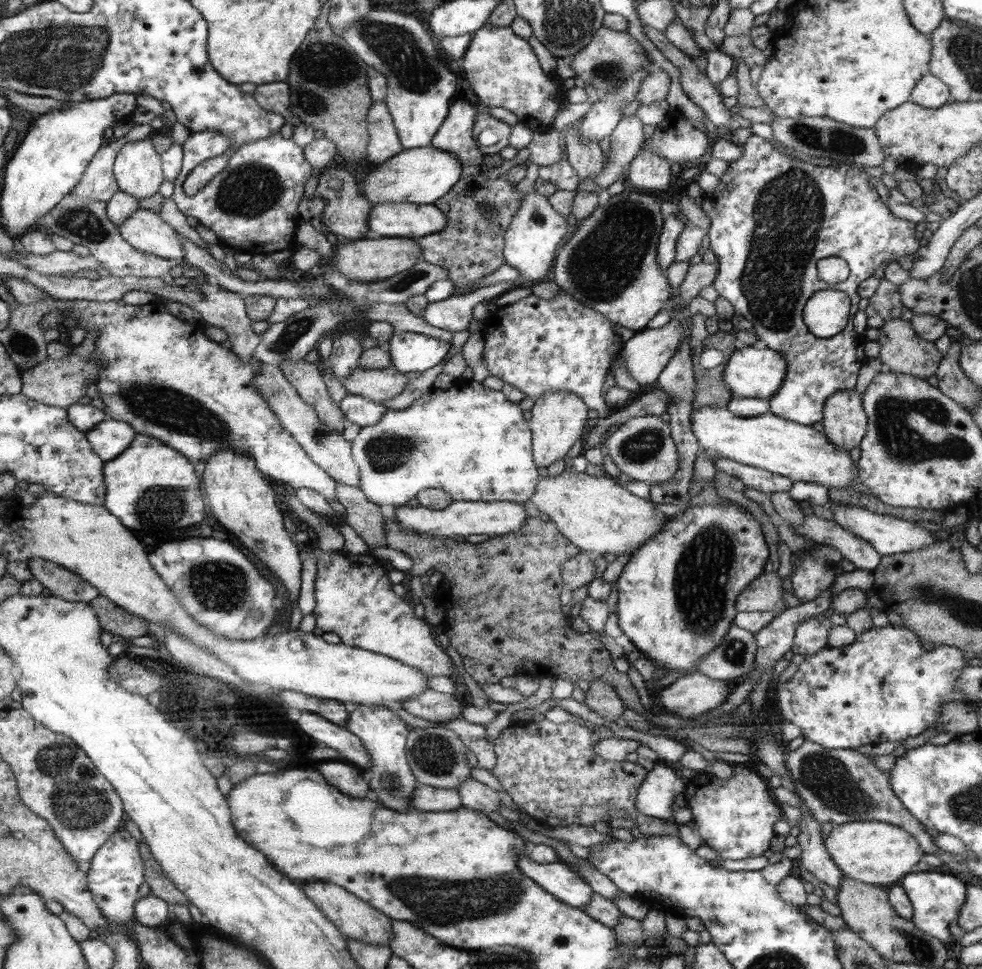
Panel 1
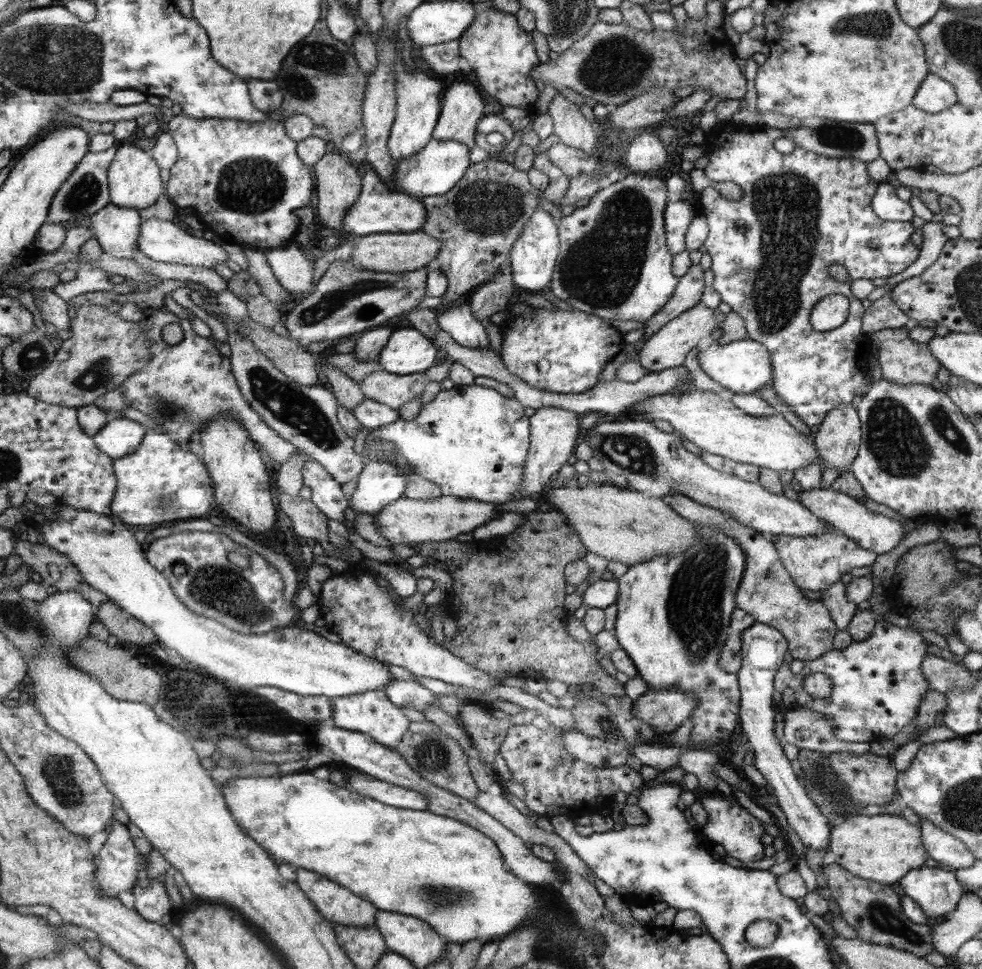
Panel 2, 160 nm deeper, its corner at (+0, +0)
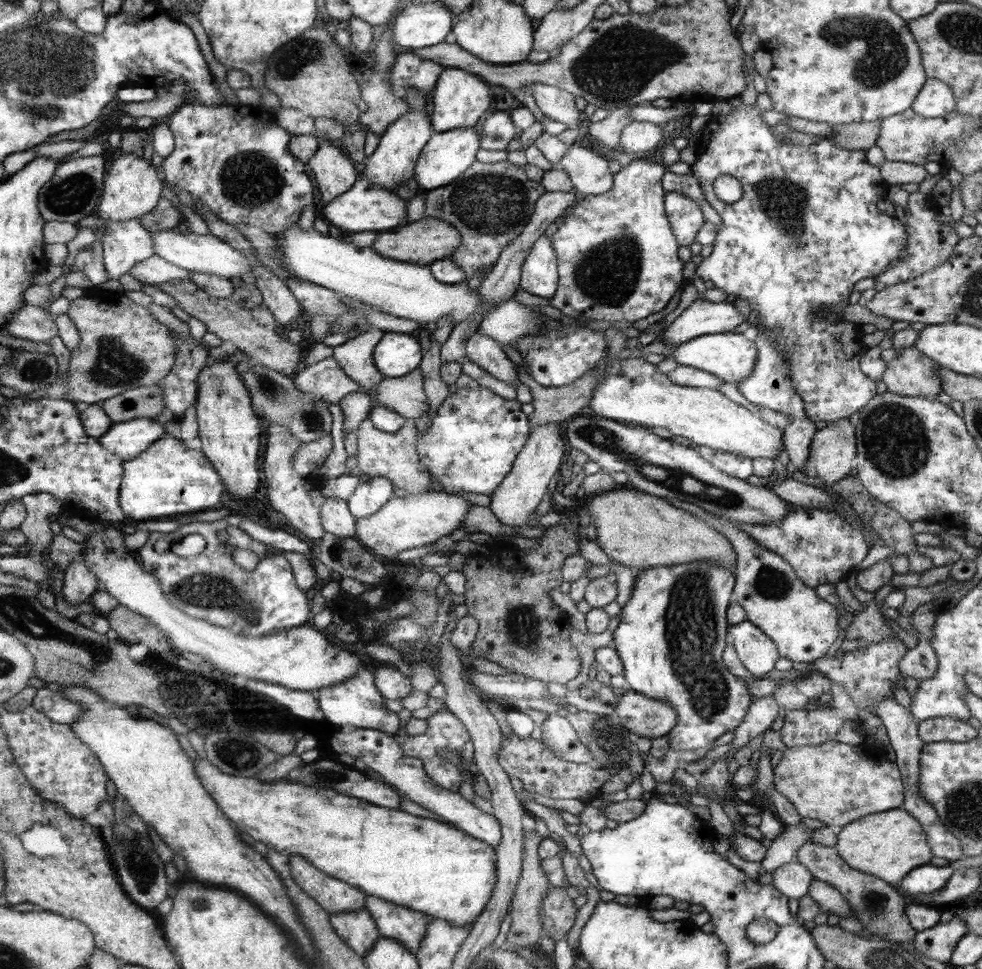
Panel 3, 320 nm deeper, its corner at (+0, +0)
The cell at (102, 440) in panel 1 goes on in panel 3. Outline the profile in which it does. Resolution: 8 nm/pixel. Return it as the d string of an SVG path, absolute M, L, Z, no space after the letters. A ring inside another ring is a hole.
M136 418L127 422L118 422L98 440L106 450L113 451L127 461L140 456L153 442L167 434L160 422L148 418Z

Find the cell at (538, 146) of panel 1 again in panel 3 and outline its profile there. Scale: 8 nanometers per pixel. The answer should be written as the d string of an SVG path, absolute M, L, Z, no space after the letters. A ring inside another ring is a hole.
M574 144L556 165L566 172L575 192L584 197L599 196L613 189L613 177L606 157L594 154L582 145Z

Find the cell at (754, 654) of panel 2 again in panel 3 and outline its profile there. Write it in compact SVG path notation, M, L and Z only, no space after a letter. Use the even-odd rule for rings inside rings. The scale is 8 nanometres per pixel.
M748 620L730 626L730 640L739 660L751 672L750 679L757 681L775 668L780 659L776 643Z

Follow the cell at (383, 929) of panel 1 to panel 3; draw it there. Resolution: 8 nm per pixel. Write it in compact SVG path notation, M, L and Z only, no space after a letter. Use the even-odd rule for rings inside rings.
M289 855L289 866L292 878L300 888L329 914L354 912L367 905L365 891L326 874L302 855Z

